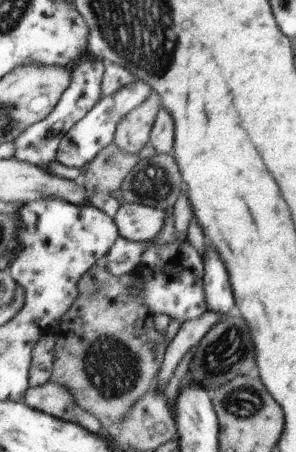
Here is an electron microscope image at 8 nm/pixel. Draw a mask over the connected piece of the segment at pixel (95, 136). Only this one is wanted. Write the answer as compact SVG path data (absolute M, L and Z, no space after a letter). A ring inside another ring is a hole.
M134 80L125 88L119 88L114 95L100 98L95 106L81 120L78 120L70 130L63 135L58 144L57 154L54 160L59 164L69 167L81 167L90 163L98 155L98 152L113 142L114 131L117 130L118 122L123 116L129 114L134 108L143 102L151 94L151 86L143 80Z

